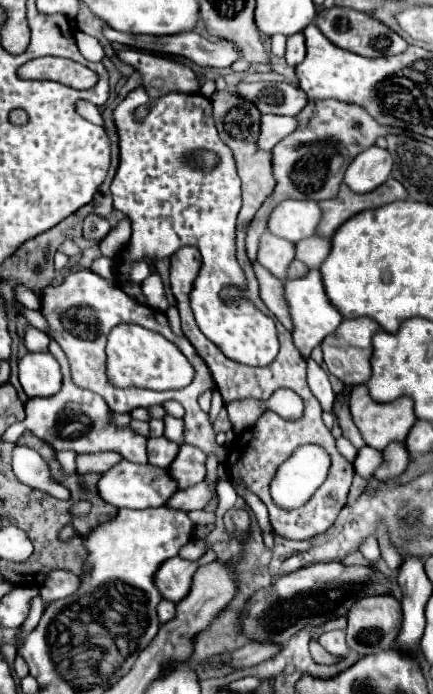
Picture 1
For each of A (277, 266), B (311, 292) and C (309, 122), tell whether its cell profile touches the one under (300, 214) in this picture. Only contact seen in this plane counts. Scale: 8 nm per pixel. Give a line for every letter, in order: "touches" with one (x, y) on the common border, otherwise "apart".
A: touches (280, 237)
B: apart
C: touches (285, 200)

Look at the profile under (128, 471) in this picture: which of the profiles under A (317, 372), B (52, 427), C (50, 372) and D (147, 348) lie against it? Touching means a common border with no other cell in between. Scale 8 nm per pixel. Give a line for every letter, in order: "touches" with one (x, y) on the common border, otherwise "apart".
A: apart
B: touches (134, 462)
C: apart
D: apart

